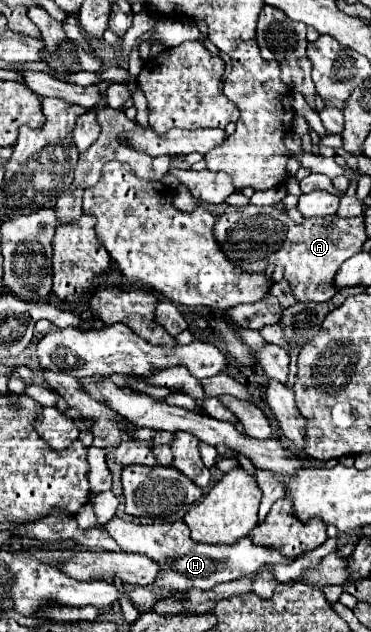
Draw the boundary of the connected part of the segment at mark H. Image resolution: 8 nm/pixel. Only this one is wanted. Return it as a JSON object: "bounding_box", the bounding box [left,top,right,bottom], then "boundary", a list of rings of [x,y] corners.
{"bounding_box":[105,517,297,591],"boundary":[[[119,517],[111,519],[105,527],[107,533],[119,543],[119,547],[127,553],[139,553],[155,559],[161,563],[161,577],[155,581],[155,587],[163,591],[171,589],[213,589],[219,583],[241,579],[247,575],[253,575],[265,565],[287,565],[289,561],[297,557],[287,557],[275,549],[259,547],[255,545],[249,537],[243,537],[241,541],[235,541],[233,545],[205,545],[205,543],[195,543],[189,535],[189,529],[183,521],[175,521],[171,525],[137,525],[129,521],[121,521]]]}

